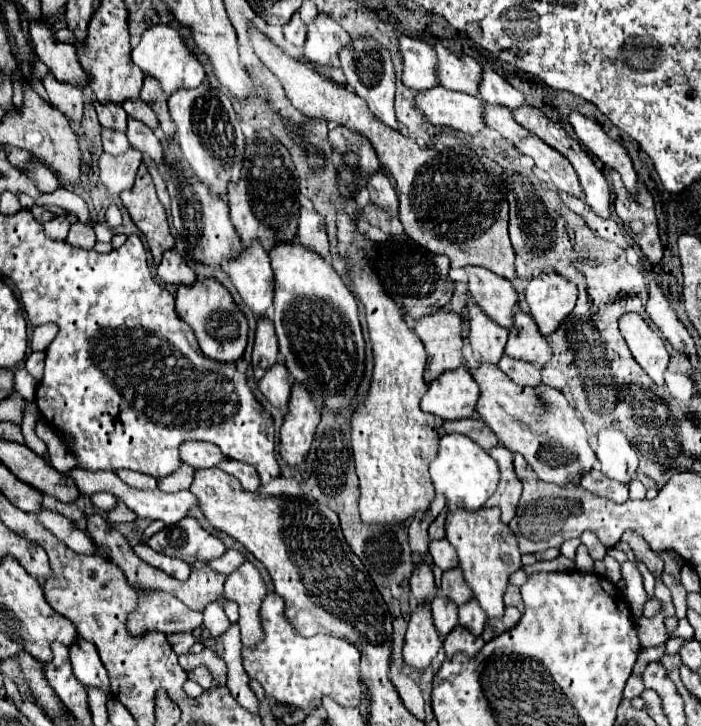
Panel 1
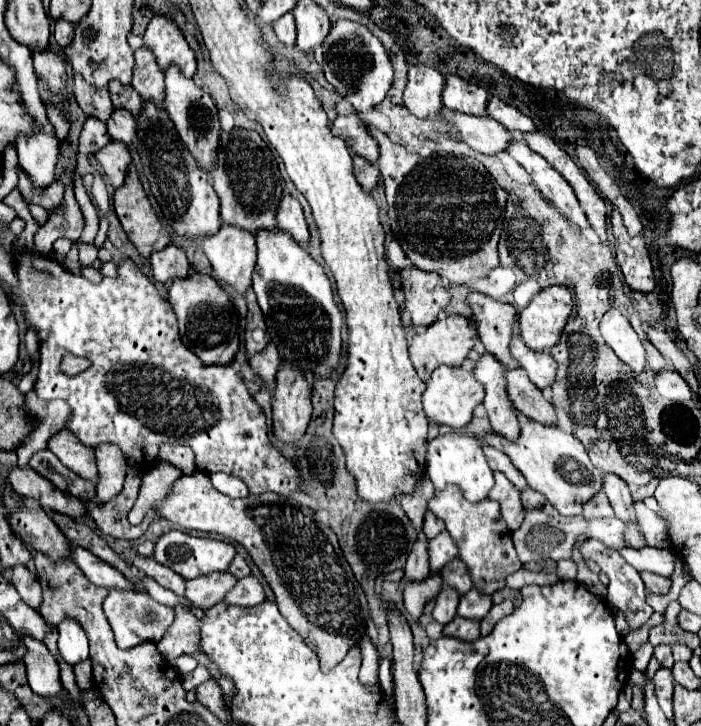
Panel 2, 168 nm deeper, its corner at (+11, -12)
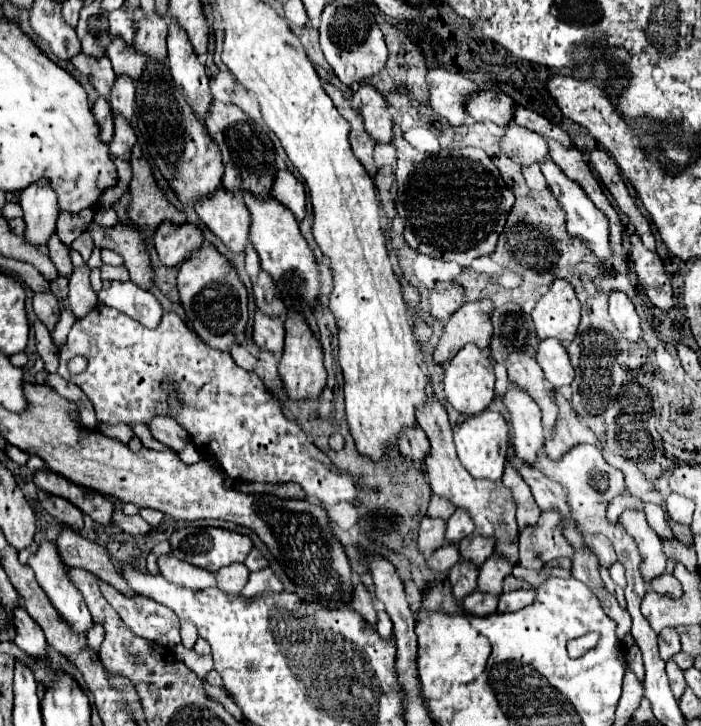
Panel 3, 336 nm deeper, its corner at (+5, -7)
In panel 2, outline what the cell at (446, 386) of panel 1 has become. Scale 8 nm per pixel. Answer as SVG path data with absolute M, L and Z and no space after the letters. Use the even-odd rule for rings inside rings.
M440 366L432 372L428 380L428 388L422 396L424 412L436 424L444 424L450 428L464 428L474 414L474 408L484 400L484 386L472 376L472 372L462 370L460 366Z

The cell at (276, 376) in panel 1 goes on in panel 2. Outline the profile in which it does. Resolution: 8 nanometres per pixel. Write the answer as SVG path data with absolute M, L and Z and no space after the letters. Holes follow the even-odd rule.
M268 344L262 352L258 352L256 356L250 358L252 370L264 380L266 386L274 384L274 378L276 378L276 372L278 372L280 364L282 364L282 360L280 360L280 354L276 352L274 344Z

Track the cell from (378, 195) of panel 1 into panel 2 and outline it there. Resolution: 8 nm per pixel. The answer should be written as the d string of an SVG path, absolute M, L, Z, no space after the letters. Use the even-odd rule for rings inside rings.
M352 152L352 160L354 160L356 180L360 182L360 186L366 192L370 192L376 186L376 180L378 180L378 166L376 164L368 164L368 160L364 160L362 156L356 156L356 152Z

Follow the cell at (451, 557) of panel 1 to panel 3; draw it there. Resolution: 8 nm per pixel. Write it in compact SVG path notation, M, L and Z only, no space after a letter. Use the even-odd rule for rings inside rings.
M454 511L454 515L446 521L446 543L458 545L472 531L474 531L474 523L470 523L466 513L464 511Z

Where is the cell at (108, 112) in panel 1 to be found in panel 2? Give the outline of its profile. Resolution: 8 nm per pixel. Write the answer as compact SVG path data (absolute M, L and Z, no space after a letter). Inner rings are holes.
M74 74L74 94L76 94L76 102L88 116L96 116L102 122L110 118L114 108L108 88L100 88L100 90L92 88L92 84L82 80L82 76Z

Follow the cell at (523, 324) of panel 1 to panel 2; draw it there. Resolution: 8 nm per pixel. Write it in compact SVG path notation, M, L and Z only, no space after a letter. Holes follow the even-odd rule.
M516 336L510 344L510 352L512 358L516 358L520 362L520 366L528 372L530 380L542 390L554 384L556 380L556 360L548 354L548 352L534 352L530 350L520 336Z

